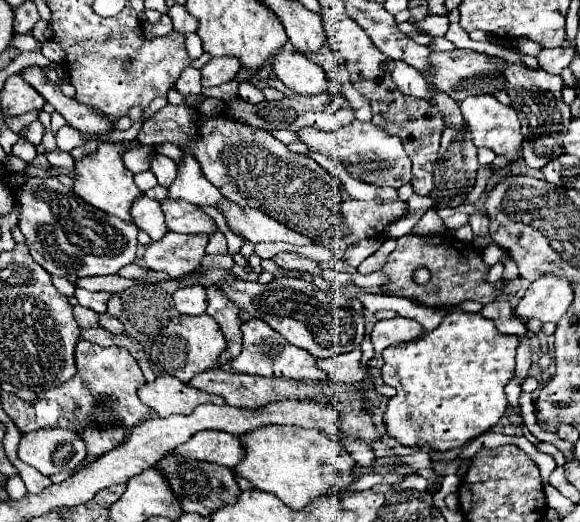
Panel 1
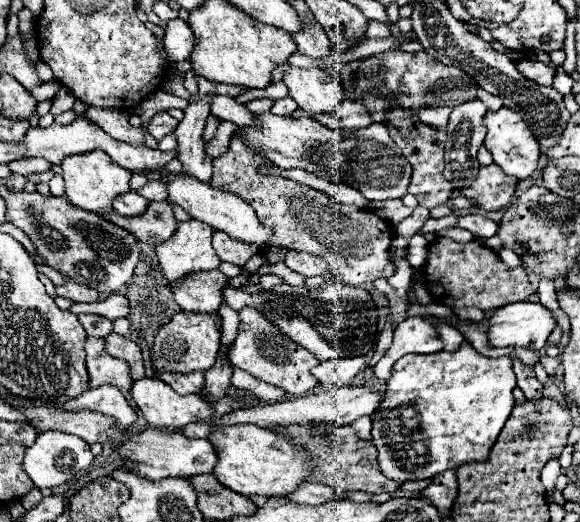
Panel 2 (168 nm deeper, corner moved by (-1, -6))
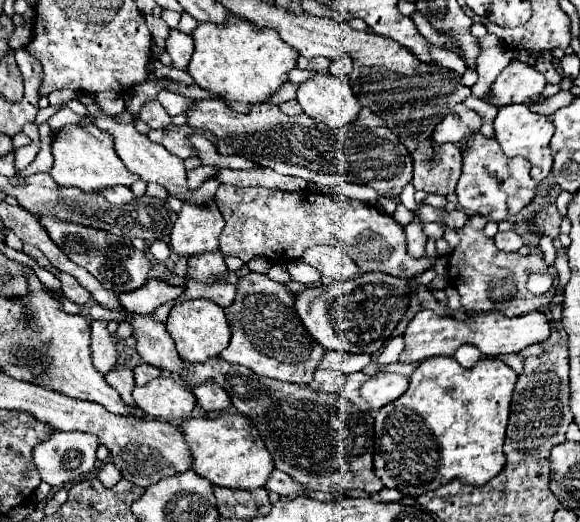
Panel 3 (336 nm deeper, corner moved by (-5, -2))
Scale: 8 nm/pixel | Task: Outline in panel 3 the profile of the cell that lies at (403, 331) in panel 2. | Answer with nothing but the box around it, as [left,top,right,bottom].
[400,310,550,362]

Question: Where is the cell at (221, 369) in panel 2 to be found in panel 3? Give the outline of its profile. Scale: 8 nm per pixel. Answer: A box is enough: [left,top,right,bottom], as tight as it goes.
[192,382,230,412]

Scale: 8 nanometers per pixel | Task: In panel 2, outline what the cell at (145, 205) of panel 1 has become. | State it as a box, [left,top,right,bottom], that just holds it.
[114,192,148,218]

